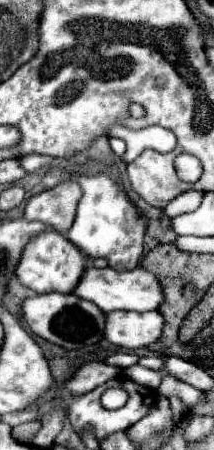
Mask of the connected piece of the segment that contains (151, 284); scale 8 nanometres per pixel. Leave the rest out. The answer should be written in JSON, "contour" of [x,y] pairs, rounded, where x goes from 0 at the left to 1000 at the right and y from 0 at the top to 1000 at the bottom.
{"contour":[[[411,593],[402,611],[383,616],[383,629],[364,629],[355,647],[364,660],[449,673],[477,691],[514,696],[514,691],[738,691],[748,678],[766,673],[766,647],[748,633],[748,620],[673,598],[673,593],[626,593],[607,602],[542,602],[523,593],[495,598],[449,598],[449,593]]]}

